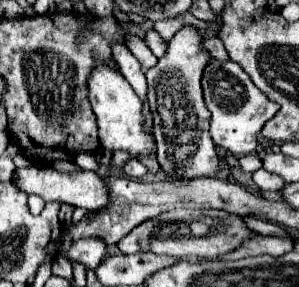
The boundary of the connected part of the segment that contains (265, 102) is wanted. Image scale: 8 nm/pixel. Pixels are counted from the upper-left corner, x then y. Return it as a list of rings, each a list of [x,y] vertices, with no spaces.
[[[214,58],[208,62],[208,66],[204,68],[204,74],[202,74],[202,90],[204,90],[204,100],[206,100],[206,106],[208,110],[212,112],[212,118],[210,118],[210,136],[214,140],[216,146],[222,146],[226,150],[230,150],[232,154],[236,156],[244,156],[244,154],[250,154],[256,146],[258,146],[258,134],[262,130],[262,126],[272,118],[272,114],[278,112],[278,104],[270,102],[256,86],[254,82],[248,78],[248,74],[232,60],[228,62],[216,62]]]

